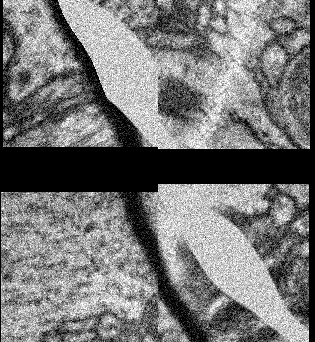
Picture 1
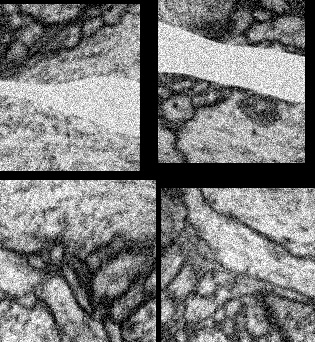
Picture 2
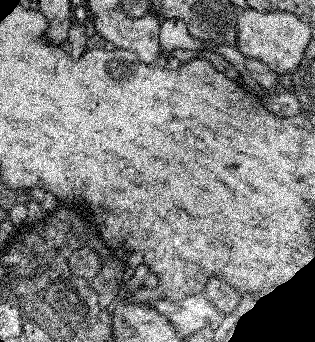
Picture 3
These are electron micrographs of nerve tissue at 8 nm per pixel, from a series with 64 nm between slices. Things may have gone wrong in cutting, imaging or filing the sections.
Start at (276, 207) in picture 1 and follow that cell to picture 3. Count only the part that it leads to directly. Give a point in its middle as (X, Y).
(75, 43)

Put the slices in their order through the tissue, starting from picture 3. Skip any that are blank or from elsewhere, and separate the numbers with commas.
3, 2, 1

